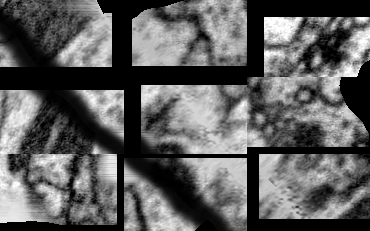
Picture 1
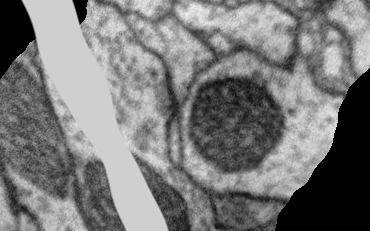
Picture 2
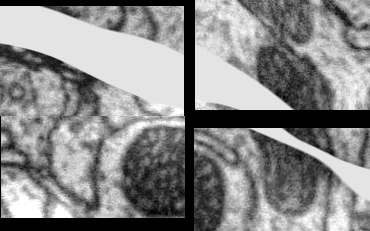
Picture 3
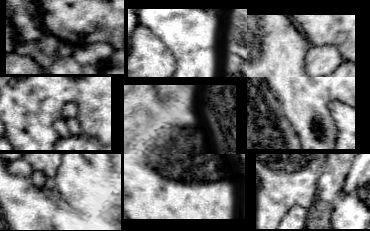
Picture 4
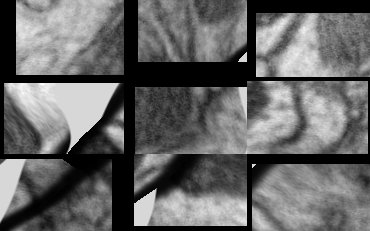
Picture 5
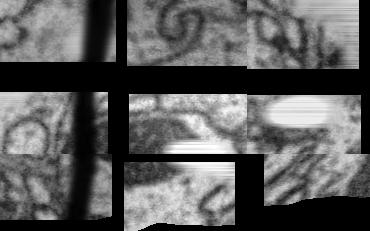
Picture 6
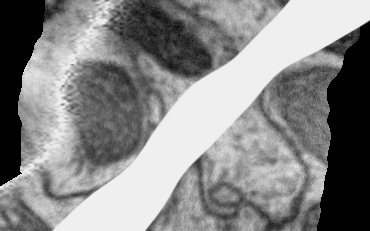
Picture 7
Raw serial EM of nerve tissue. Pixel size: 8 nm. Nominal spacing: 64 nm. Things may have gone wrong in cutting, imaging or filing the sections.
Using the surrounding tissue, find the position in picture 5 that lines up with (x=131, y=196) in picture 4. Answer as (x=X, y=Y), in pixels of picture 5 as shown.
(x=283, y=147)

